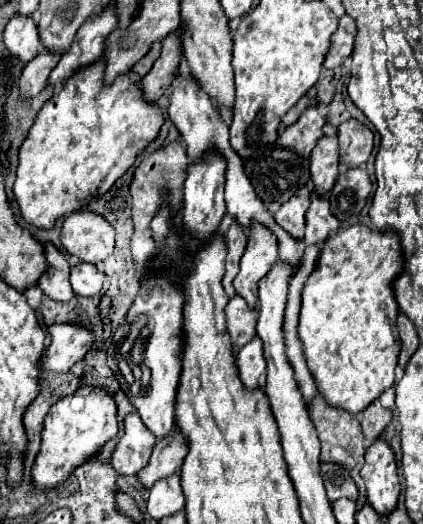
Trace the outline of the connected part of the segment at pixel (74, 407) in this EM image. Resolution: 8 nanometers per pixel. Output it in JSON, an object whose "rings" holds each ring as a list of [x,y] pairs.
{"rings":[[[81,387],[73,395],[63,397],[51,407],[45,417],[45,427],[41,433],[41,449],[31,467],[31,481],[39,489],[57,489],[77,465],[93,457],[105,441],[115,437],[117,427],[117,407],[107,389],[101,387]]]}

